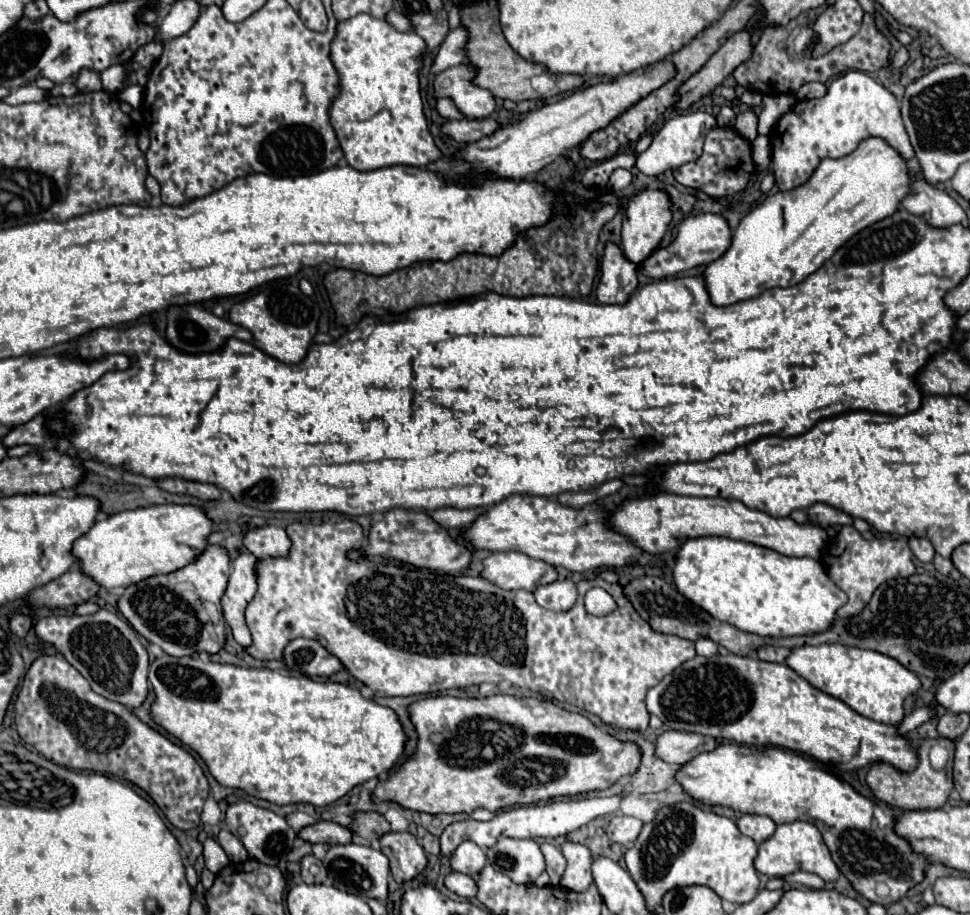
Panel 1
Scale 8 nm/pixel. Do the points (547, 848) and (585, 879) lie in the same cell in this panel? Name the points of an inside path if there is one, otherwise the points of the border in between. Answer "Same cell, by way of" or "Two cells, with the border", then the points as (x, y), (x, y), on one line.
Two cells, with the border (559, 845), (562, 855), (564, 855), (567, 861), (566, 870), (564, 871), (562, 878), (560, 879), (559, 886)

